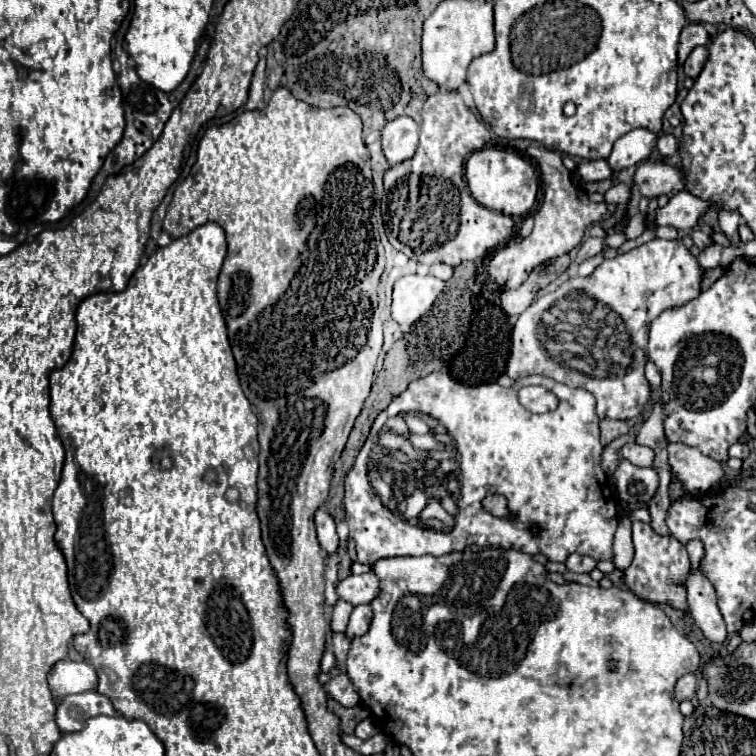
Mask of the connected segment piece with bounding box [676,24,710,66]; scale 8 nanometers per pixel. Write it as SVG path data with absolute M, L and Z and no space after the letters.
M688 24L680 36L680 48L678 48L678 62L676 64L682 66L684 60L688 58L688 54L692 52L692 48L706 46L708 42L710 42L710 36L702 24Z

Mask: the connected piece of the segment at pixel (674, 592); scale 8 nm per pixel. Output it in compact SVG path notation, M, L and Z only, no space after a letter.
M632 520L632 522L634 522L632 530L634 530L636 556L632 564L624 570L626 586L642 600L650 600L656 604L670 604L674 608L686 610L686 588L682 586L686 574L690 572L690 558L686 546L680 544L678 540L656 534L648 524L640 520Z

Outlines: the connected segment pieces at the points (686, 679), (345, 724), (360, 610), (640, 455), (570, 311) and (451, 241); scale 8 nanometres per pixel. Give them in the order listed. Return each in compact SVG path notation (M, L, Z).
M684 674L678 684L676 684L676 700L692 700L696 692L696 676L694 674Z
M328 700L328 708L330 708L330 712L334 712L340 718L340 730L346 732L346 734L354 734L356 724L370 716L370 712L360 704L354 706L354 708L346 708L346 706L340 706L334 700Z
M360 604L354 608L352 616L350 616L350 622L348 622L348 628L346 628L346 634L348 638L354 638L354 636L360 636L368 630L368 624L372 620L372 606L370 604Z
M628 442L622 446L620 450L620 456L630 460L632 464L636 466L652 466L652 460L654 460L654 450L646 448L646 446L640 446L636 442Z
M654 238L622 256L616 256L612 260L604 260L590 276L586 278L570 278L566 280L558 290L538 298L536 302L532 302L518 318L518 322L514 324L514 330L512 330L512 348L510 348L510 358L508 358L508 364L506 364L506 374L514 380L522 378L522 376L530 376L530 374L544 374L544 376L550 376L558 382L566 382L568 386L574 386L574 388L584 388L588 392L594 394L596 398L596 414L600 418L614 418L614 420L628 420L628 418L634 418L642 412L642 408L646 406L646 402L650 400L650 384L644 376L644 364L648 360L648 354L646 354L646 342L648 342L648 324L666 308L674 308L674 306L682 306L690 300L694 300L698 294L700 294L700 284L702 284L702 268L698 264L698 258L682 244L680 238L676 240L662 240L662 238Z
M438 90L436 94L428 96L424 102L422 110L422 126L420 126L420 146L416 156L408 162L410 172L404 172L404 162L390 168L384 176L384 198L386 198L386 216L384 216L384 226L388 224L388 240L392 246L400 248L408 258L424 264L448 264L448 266L458 266L460 262L466 260L476 260L492 254L492 250L508 240L512 234L514 222L510 216L504 216L500 212L488 210L482 204L478 204L472 196L470 190L466 188L466 178L464 178L464 162L466 158L488 146L490 144L490 130L484 122L480 122L470 108L462 102L460 94L454 90Z

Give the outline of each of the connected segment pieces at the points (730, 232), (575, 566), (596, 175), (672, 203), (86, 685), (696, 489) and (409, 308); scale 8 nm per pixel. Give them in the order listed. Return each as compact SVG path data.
M720 210L718 212L720 230L728 236L728 240L732 244L740 244L740 238L738 238L738 222L740 222L740 214L738 212L734 212L734 210Z
M578 554L568 556L568 560L566 560L566 568L570 572L592 572L596 568L596 564L598 562L594 558L590 558L590 556L578 556Z
M588 160L588 162L580 164L576 170L586 182L596 182L596 180L604 180L604 178L612 176L612 170L606 160Z
M686 190L678 192L668 200L664 208L656 210L656 226L674 226L678 230L690 230L696 226L702 214L706 214L712 208L710 200L702 200Z
M60 660L52 666L48 674L48 684L54 700L60 700L66 694L76 694L96 688L96 672L88 662Z
M668 444L672 478L682 482L682 488L694 496L724 482L724 468L720 462L704 456L686 444Z
M410 274L400 278L394 284L392 318L404 326L416 324L422 318L422 314L434 304L442 288L444 288L444 282L430 274L426 276Z

